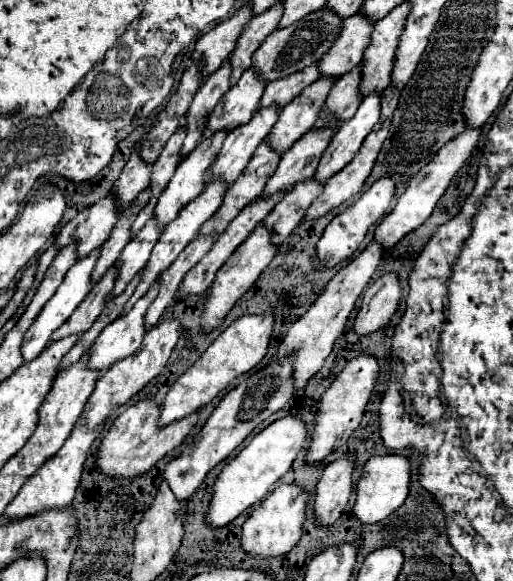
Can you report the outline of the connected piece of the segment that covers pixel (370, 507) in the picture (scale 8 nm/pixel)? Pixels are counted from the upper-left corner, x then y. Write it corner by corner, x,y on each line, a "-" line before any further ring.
385,454
385,456
369,458
363,464
361,476
355,484
357,500
355,500
355,506
351,510
355,514
355,518
359,518
359,522
363,522
363,524
375,524
375,522
387,518
391,512
395,512
407,498
409,476
411,476
409,472
411,472
411,464
407,462
405,456

